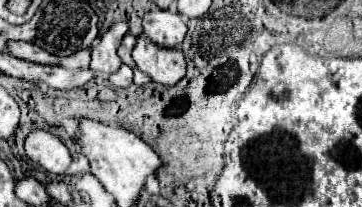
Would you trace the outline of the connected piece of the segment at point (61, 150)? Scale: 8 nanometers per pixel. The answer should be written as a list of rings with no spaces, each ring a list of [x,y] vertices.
[[[46,130],[30,132],[24,148],[32,162],[40,164],[46,172],[52,172],[58,176],[62,176],[72,162],[72,156],[68,148],[62,144],[62,140]]]

